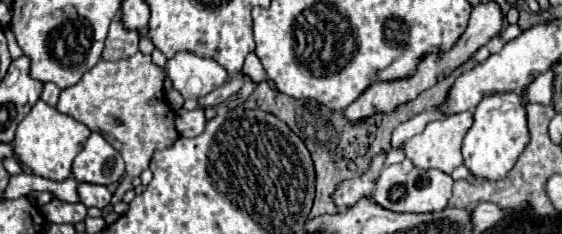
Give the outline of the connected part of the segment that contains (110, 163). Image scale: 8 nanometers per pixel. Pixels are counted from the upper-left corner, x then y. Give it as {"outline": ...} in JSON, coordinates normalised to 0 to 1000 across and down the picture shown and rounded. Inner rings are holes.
{"outline":[[[164,564],[132,684],[128,744],[139,778],[192,795],[221,744],[221,684],[178,573]]]}

